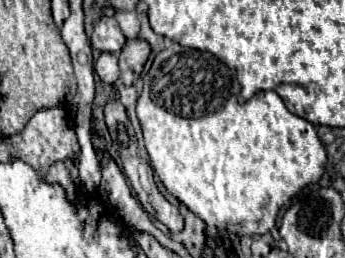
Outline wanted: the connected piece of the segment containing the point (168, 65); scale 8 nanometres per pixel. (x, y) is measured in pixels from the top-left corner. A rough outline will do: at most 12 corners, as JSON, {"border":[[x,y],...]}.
{"border":[[171,44],[137,118],[171,196],[265,234],[319,182],[315,126]]}

